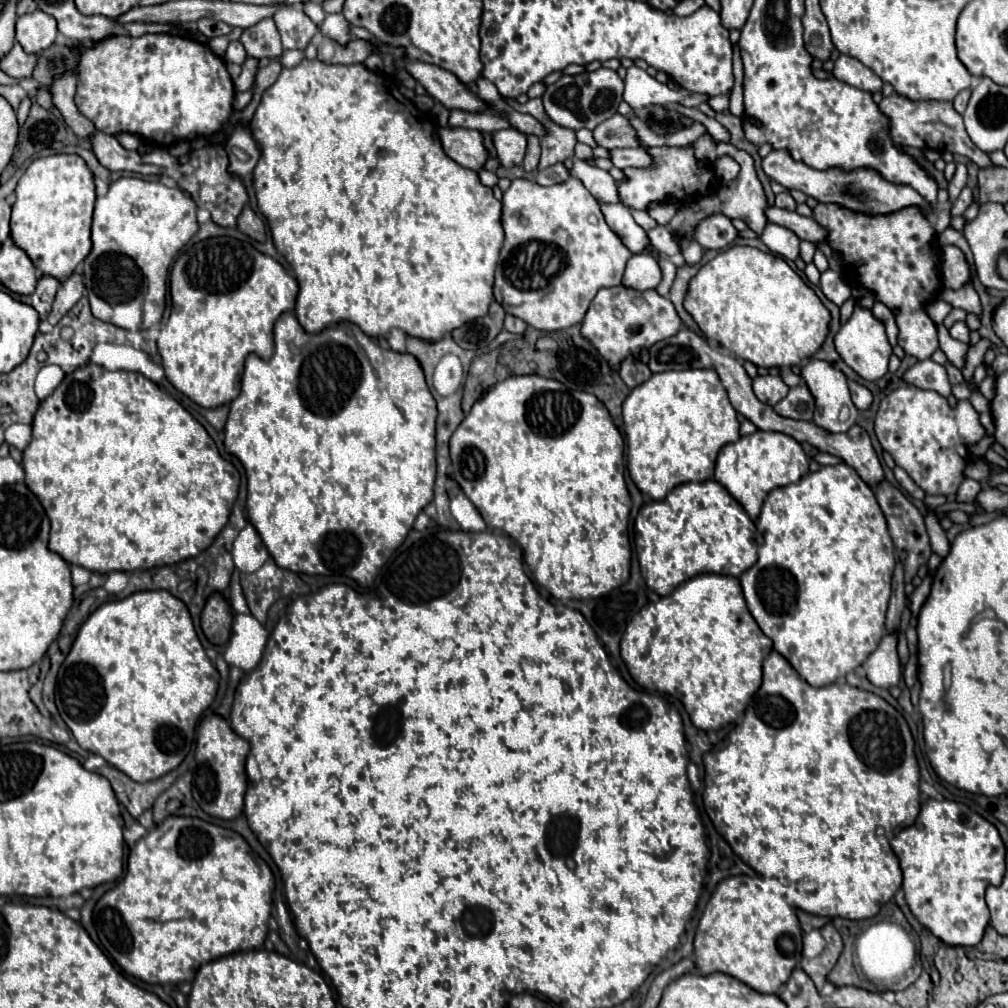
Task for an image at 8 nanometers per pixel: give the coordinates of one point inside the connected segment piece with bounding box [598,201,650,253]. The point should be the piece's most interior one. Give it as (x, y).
(617, 216)

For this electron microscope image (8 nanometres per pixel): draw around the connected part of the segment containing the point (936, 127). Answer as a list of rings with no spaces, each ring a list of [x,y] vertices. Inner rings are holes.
[[[892,93],[880,101],[880,111],[890,117],[892,125],[892,139],[896,145],[904,147],[920,147],[920,149],[936,149],[936,151],[950,151],[958,155],[966,155],[978,167],[992,167],[988,153],[976,149],[972,139],[964,129],[962,115],[954,109],[952,101],[908,101],[908,97],[900,97],[900,93]]]

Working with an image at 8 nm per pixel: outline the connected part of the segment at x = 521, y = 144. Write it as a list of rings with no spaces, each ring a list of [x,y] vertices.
[[[502,129],[494,131],[494,147],[500,163],[504,167],[512,167],[512,165],[522,165],[528,141],[526,135],[522,135],[516,129]]]

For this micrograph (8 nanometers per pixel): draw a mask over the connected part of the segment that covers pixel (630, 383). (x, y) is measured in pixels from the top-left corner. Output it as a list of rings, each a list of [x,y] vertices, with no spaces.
[[[632,355],[623,361],[619,373],[621,379],[630,389],[648,380],[652,375],[648,366],[636,360]]]

